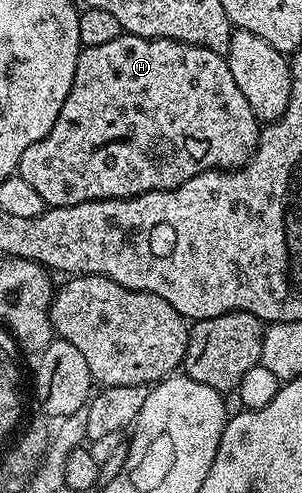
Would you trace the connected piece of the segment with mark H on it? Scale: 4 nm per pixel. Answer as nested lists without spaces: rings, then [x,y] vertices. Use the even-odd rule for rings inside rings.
[[[122,32],[122,34],[121,34],[121,36],[119,36],[119,37],[116,37],[116,38],[115,38],[115,39],[111,39],[111,43],[109,43],[109,47],[105,47],[105,57],[107,57],[107,53],[109,53],[109,49],[119,49],[119,75],[121,75],[121,77],[119,77],[119,83],[115,83],[115,81],[113,81],[113,77],[111,77],[111,79],[109,79],[109,81],[111,81],[111,83],[105,83],[105,85],[107,85],[107,87],[109,87],[109,85],[111,85],[111,87],[109,87],[109,89],[111,89],[111,91],[115,91],[115,89],[117,89],[117,87],[113,87],[113,85],[119,85],[119,89],[121,89],[121,85],[125,85],[125,87],[127,87],[127,89],[129,89],[129,91],[127,91],[127,95],[111,95],[111,99],[105,99],[105,111],[99,111],[99,115],[67,115],[67,113],[65,113],[65,112],[64,112],[64,111],[62,111],[62,109],[61,109],[61,110],[60,110],[60,111],[59,111],[59,119],[55,119],[55,123],[54,123],[54,124],[53,124],[53,126],[52,126],[52,127],[51,127],[51,131],[50,131],[50,132],[49,132],[49,133],[48,133],[48,134],[47,134],[47,135],[46,135],[46,136],[45,136],[45,137],[44,137],[44,138],[43,138],[43,139],[39,139],[39,143],[31,143],[31,147],[27,147],[27,151],[23,151],[23,159],[22,159],[22,160],[21,160],[21,163],[20,163],[20,166],[19,166],[19,174],[20,174],[20,177],[22,177],[22,178],[23,178],[23,179],[25,179],[25,180],[26,180],[26,181],[27,181],[27,183],[29,183],[29,184],[30,184],[30,185],[31,185],[31,187],[33,187],[33,188],[34,188],[34,189],[35,189],[35,192],[36,192],[36,194],[38,194],[38,195],[40,195],[40,194],[41,194],[41,193],[45,193],[45,195],[47,195],[47,199],[51,199],[51,207],[56,207],[56,206],[58,206],[58,205],[74,205],[74,204],[75,204],[75,203],[83,203],[83,202],[84,202],[84,201],[102,201],[102,200],[103,200],[103,199],[119,199],[119,198],[120,198],[120,197],[138,197],[138,196],[139,196],[139,195],[143,195],[143,194],[144,194],[144,193],[150,193],[150,192],[151,192],[151,191],[159,191],[159,190],[160,190],[160,189],[178,189],[178,188],[179,188],[179,186],[181,186],[181,185],[182,185],[182,184],[183,184],[183,183],[187,183],[187,179],[191,179],[191,178],[192,178],[192,177],[194,177],[194,176],[195,176],[195,175],[199,175],[199,174],[200,174],[200,173],[205,173],[205,172],[206,172],[206,171],[208,171],[208,170],[209,170],[209,169],[223,169],[223,170],[226,170],[226,171],[228,171],[228,170],[231,170],[231,169],[240,169],[240,168],[241,168],[241,166],[242,166],[242,165],[245,165],[245,164],[247,164],[247,163],[248,163],[248,161],[250,161],[250,159],[252,159],[252,157],[253,157],[253,153],[254,153],[254,151],[255,151],[255,150],[256,150],[256,149],[257,149],[257,141],[258,141],[258,140],[259,140],[259,138],[261,138],[261,131],[262,131],[262,126],[261,126],[261,125],[260,125],[260,124],[259,124],[259,122],[258,122],[258,120],[257,120],[257,116],[256,116],[256,115],[255,115],[255,111],[251,111],[251,103],[247,103],[247,95],[243,95],[243,92],[242,92],[242,91],[239,91],[239,86],[238,86],[238,84],[237,84],[237,83],[235,83],[235,78],[234,78],[234,76],[233,76],[233,74],[232,74],[232,73],[231,73],[231,67],[230,67],[230,66],[229,66],[229,63],[228,63],[228,60],[226,60],[226,58],[225,58],[225,57],[224,57],[224,56],[222,56],[222,54],[219,54],[219,53],[216,53],[216,52],[215,52],[215,51],[211,51],[211,50],[210,50],[210,49],[208,49],[208,48],[207,48],[207,47],[199,47],[199,46],[198,46],[198,45],[183,45],[183,44],[181,44],[181,42],[179,42],[179,41],[168,41],[168,40],[167,40],[167,39],[163,39],[163,38],[162,38],[162,37],[136,37],[136,36],[135,36],[135,35],[131,35],[131,34],[130,34],[130,33],[127,33],[127,32]],[[79,155],[81,155],[81,159],[85,159],[85,183],[83,183],[83,163],[81,163],[81,165],[79,165],[79,163],[77,163],[77,161],[73,161],[73,163],[67,163],[67,161],[63,161],[63,163],[61,163],[61,159],[67,159],[67,157],[69,157],[69,159],[71,159],[71,157],[73,157],[73,159],[79,159]]]

